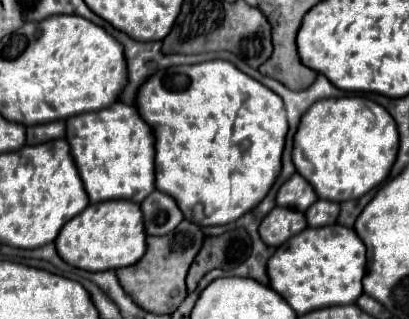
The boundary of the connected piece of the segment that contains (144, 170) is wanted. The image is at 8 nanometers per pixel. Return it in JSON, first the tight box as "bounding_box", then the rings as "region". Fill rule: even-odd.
{"bounding_box":[67,102,155,202],"region":[[[115,102],[105,110],[67,118],[67,140],[89,202],[125,198],[143,202],[155,190],[155,136],[135,106]]]}

